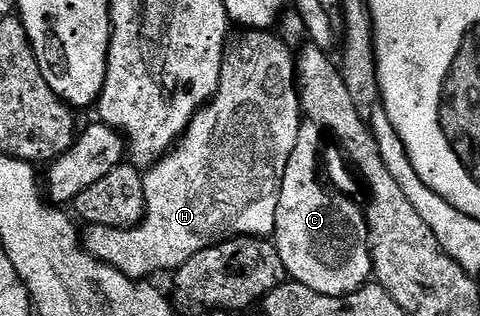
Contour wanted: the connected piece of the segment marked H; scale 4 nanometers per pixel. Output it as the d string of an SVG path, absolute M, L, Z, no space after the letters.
M245 29L235 38L236 35L227 43L222 60L220 87L212 101L193 116L191 124L184 131L183 138L176 143L175 147L144 174L144 193L150 197L148 207L144 210L144 219L141 220L139 226L133 226L131 230L119 230L109 226L85 225L83 227L84 249L90 256L94 256L97 262L103 262L105 266L122 272L128 278L148 280L151 279L151 274L156 274L159 270L175 272L182 264L186 264L186 260L190 260L190 256L198 256L198 252L217 246L219 242L225 242L231 238L268 238L275 235L278 196L282 192L282 176L286 176L286 164L290 160L290 152L294 152L294 144L298 144L298 132L302 121L300 91L296 88L296 60L293 51L275 33Z

